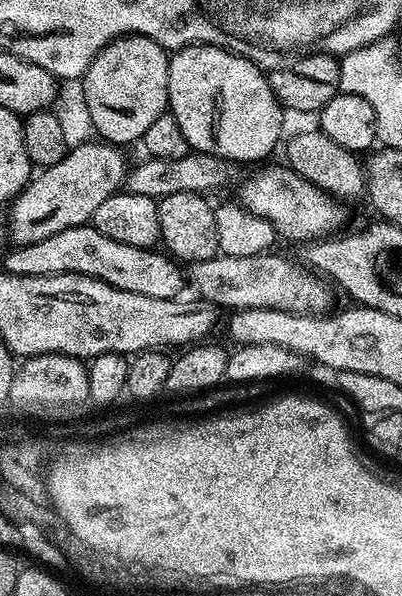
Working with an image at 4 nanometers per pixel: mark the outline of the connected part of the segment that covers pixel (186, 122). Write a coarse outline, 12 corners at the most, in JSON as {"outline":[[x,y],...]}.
{"outline":[[222,46],[167,67],[192,151],[259,162],[284,137],[268,75]]}

